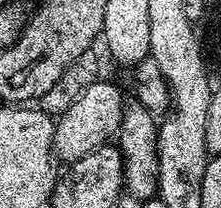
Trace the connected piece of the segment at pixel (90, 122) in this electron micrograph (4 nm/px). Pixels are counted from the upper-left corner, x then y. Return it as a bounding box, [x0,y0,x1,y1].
[53,80,127,164]

